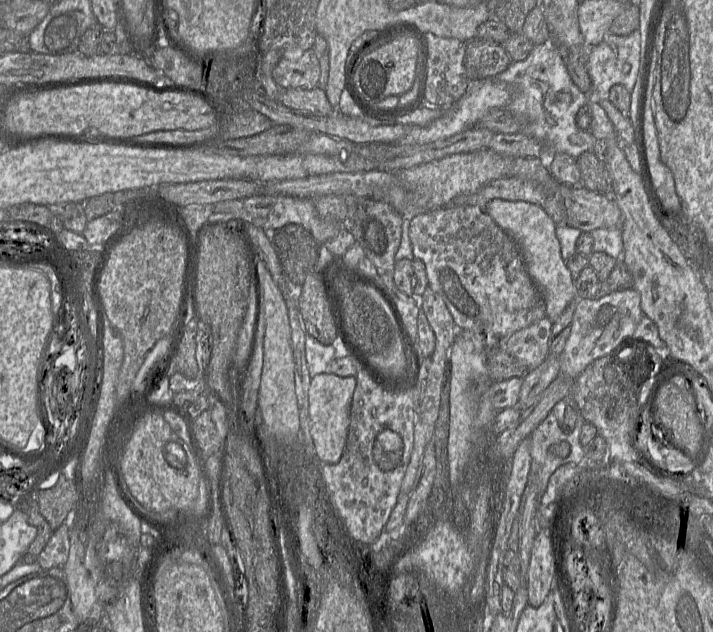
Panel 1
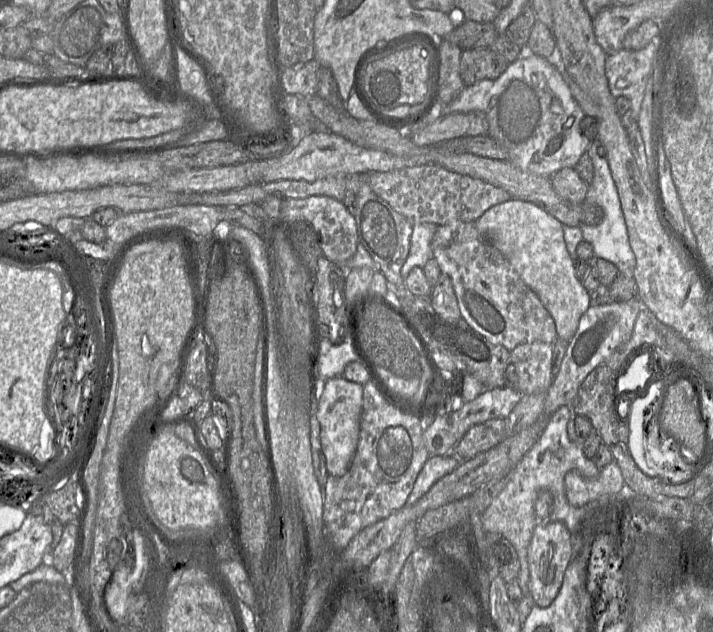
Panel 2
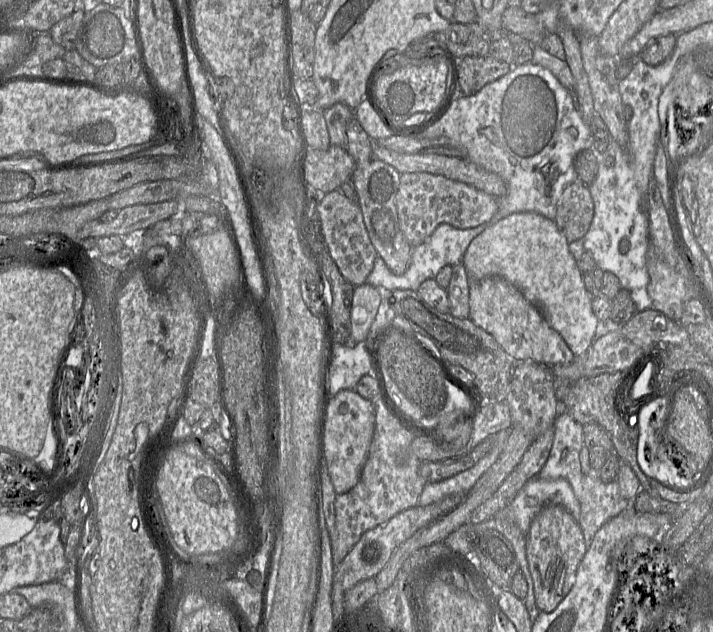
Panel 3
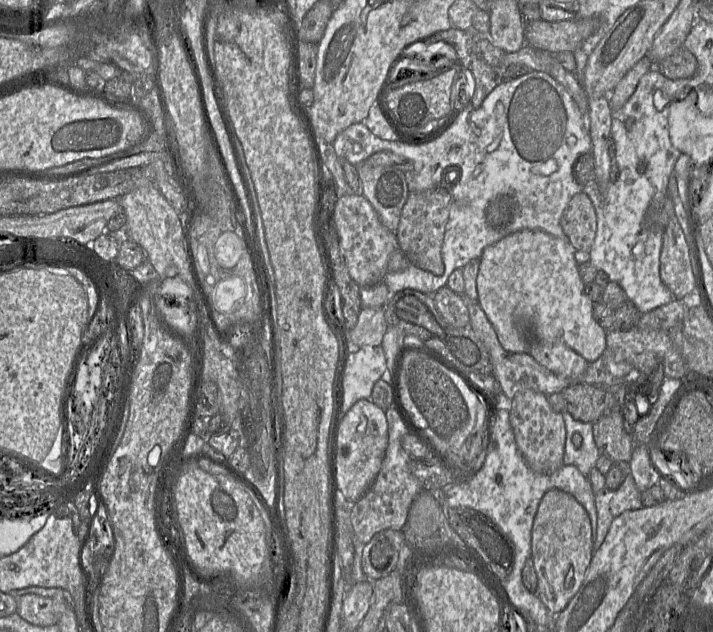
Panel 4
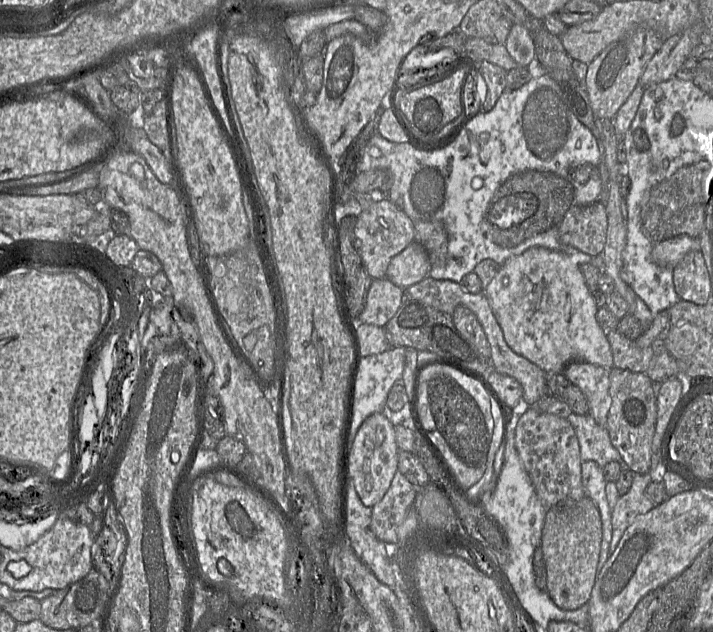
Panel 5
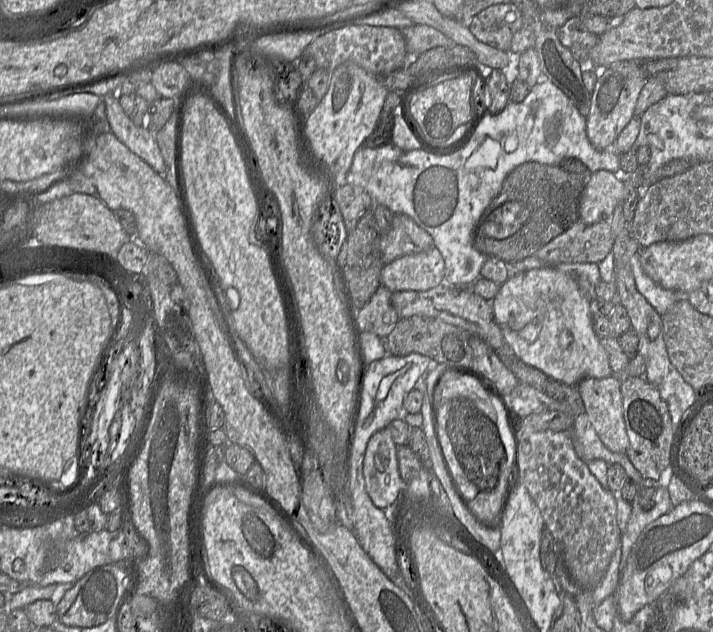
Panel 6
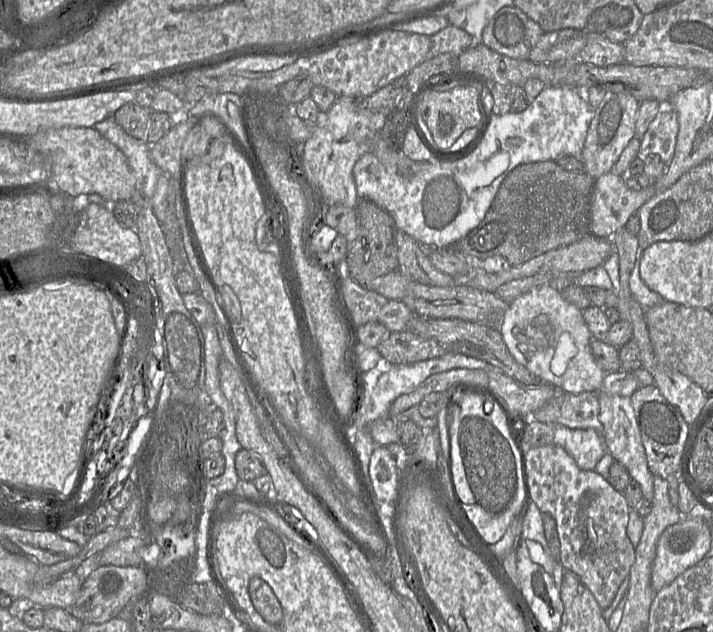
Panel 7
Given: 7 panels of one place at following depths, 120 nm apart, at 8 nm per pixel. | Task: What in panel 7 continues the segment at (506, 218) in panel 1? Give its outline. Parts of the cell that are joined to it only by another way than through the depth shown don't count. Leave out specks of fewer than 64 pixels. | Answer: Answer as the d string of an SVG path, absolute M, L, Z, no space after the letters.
M554 285L541 286L510 302L498 331L513 358L542 383L571 394L599 392L605 373L591 353L592 336L583 319L583 312L567 302Z

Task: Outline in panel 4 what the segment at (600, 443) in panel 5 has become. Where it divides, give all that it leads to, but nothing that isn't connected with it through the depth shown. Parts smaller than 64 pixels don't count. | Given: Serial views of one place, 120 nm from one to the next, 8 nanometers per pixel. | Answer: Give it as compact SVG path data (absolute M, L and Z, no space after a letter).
M566 410L561 415L566 428L563 465L573 465L588 476L600 456L593 437L593 423L575 420Z

